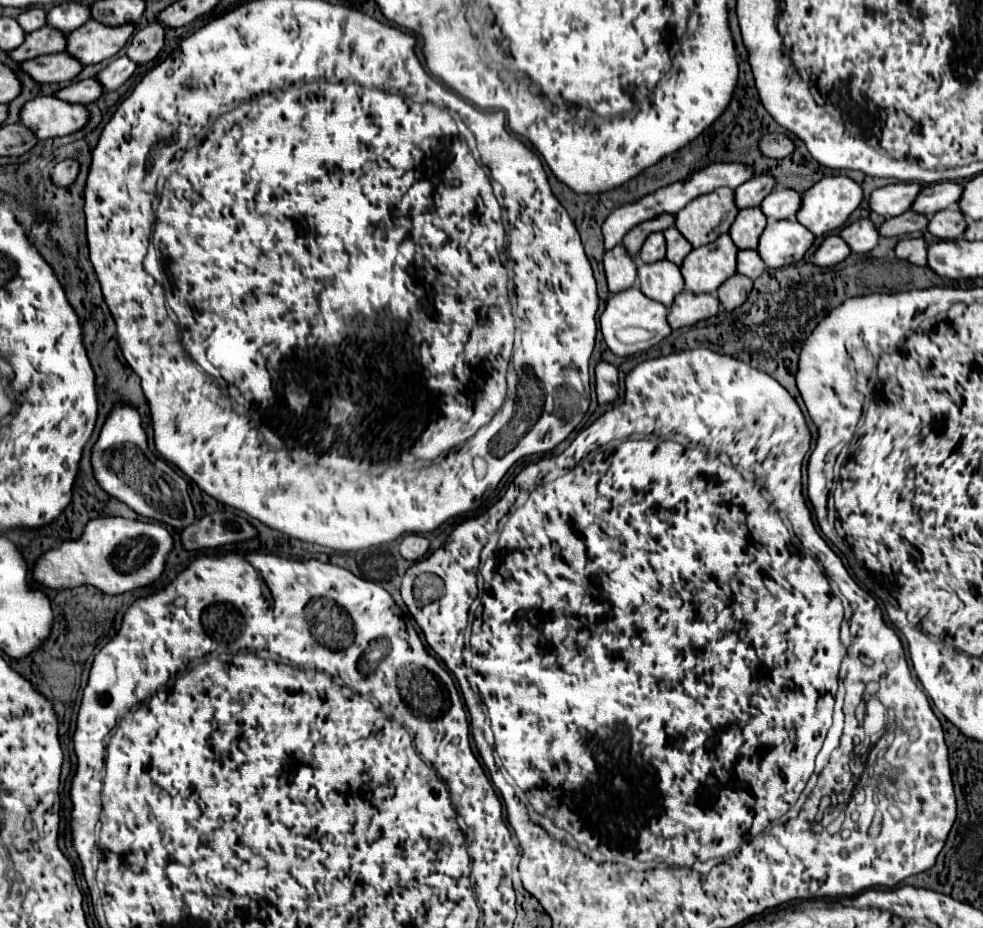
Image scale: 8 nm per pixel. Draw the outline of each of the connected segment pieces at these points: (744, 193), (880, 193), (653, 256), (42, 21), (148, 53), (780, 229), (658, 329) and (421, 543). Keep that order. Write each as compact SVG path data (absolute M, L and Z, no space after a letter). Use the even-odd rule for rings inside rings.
M761 174L761 176L755 176L753 180L741 184L737 190L735 190L735 202L737 206L743 210L743 208L753 208L753 206L759 206L763 202L763 198L767 194L771 194L773 190L777 188L777 180L773 176L767 176L767 174Z
M899 182L893 186L877 188L871 194L871 210L885 218L903 214L913 206L921 188L923 186L917 182Z
M653 232L647 236L641 252L639 252L643 262L657 262L665 258L665 236L663 232Z
M29 8L29 10L25 10L25 12L17 18L17 22L19 22L19 24L23 26L23 30L27 30L27 32L39 30L41 26L47 24L47 10L43 10L43 8Z
M149 24L143 30L137 30L127 46L127 56L139 64L157 58L165 46L165 34L167 30L161 24Z
M771 220L761 234L757 252L767 268L781 268L799 262L813 242L815 234L797 220Z
M629 288L629 290L613 294L607 300L607 306L605 306L599 322L601 322L601 332L603 332L605 342L611 348L611 352L617 354L617 356L631 356L631 354L635 354L635 344L633 346L623 346L623 342L617 340L615 332L621 330L621 328L629 328L629 326L641 326L641 328L657 334L659 338L665 338L665 336L671 334L671 326L667 322L667 316L669 316L669 310L663 304L643 296L643 292L639 288Z
M407 534L401 542L401 556L407 560L419 560L427 554L429 540L421 534Z

